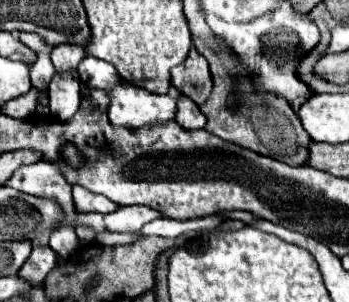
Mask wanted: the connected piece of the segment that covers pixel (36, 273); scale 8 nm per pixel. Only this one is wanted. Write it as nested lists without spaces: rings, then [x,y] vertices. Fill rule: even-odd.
[[[37,246],[33,248],[29,260],[23,264],[23,268],[19,270],[19,274],[29,280],[31,284],[39,284],[41,280],[45,280],[45,276],[51,272],[51,268],[57,264],[57,252],[49,246]]]

